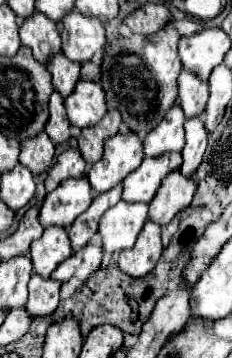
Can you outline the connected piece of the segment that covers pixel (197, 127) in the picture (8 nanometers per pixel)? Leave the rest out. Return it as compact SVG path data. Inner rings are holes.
M200 118L186 120L186 146L184 146L184 164L180 168L180 174L184 178L190 178L196 168L202 164L202 156L206 150L206 136L208 132L204 130L204 122Z

